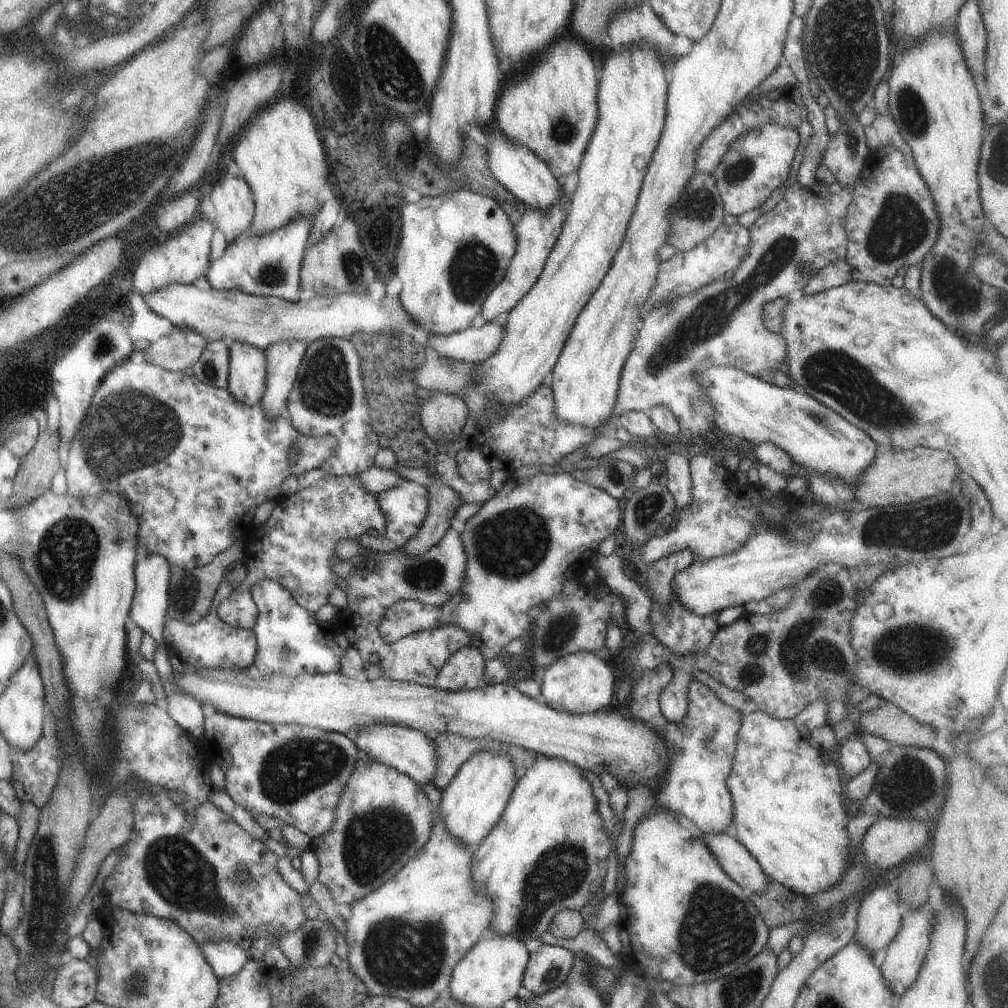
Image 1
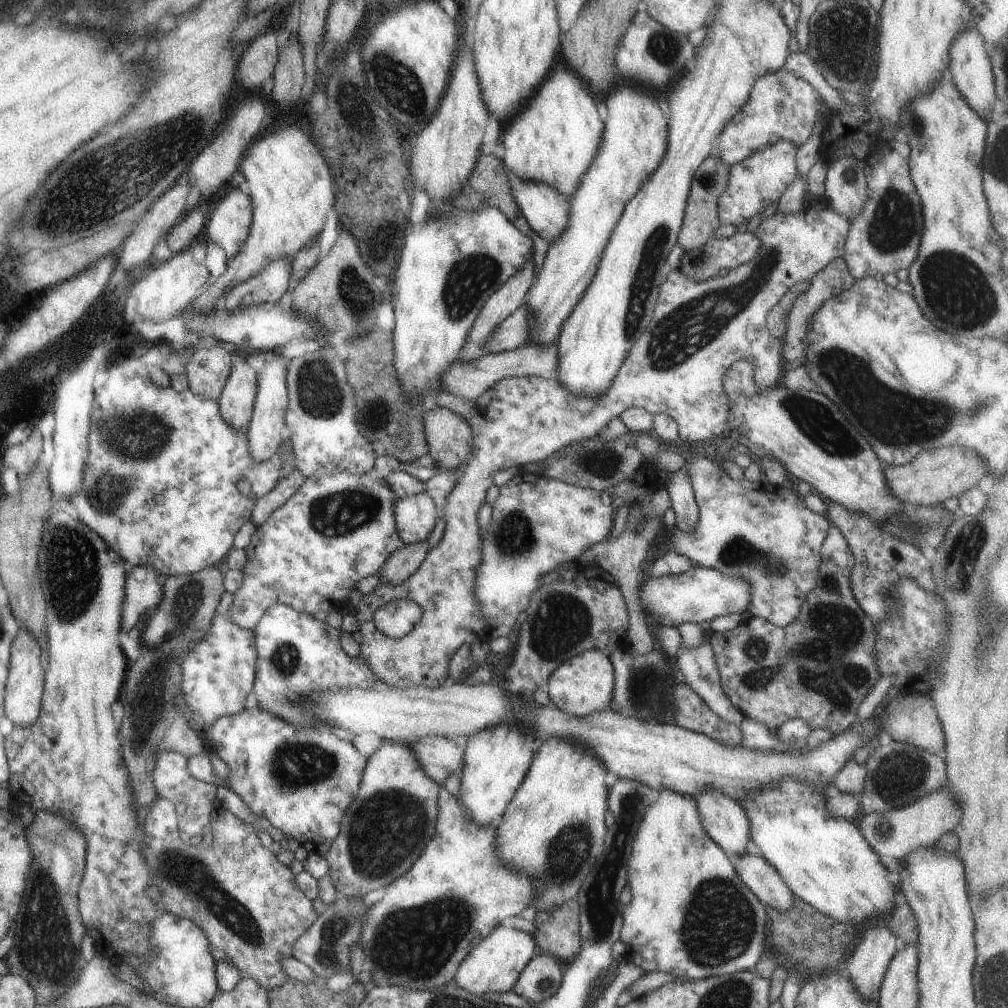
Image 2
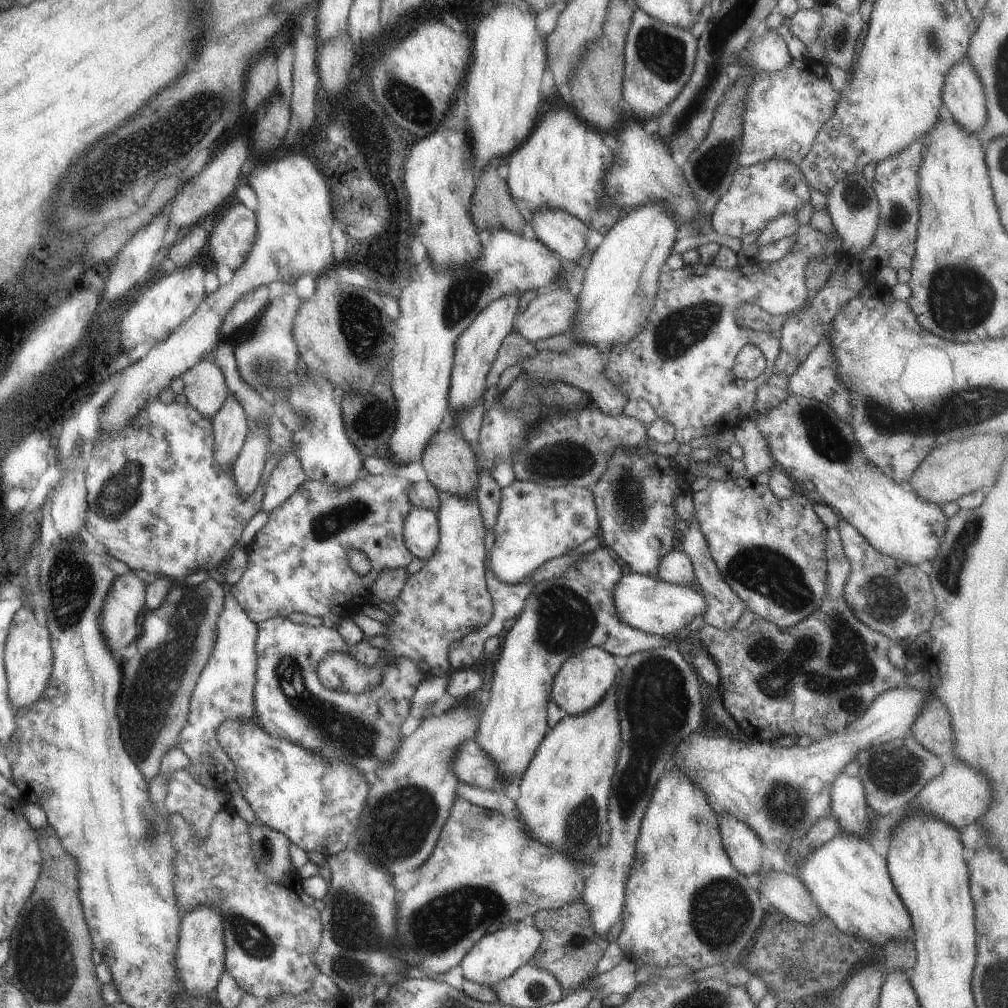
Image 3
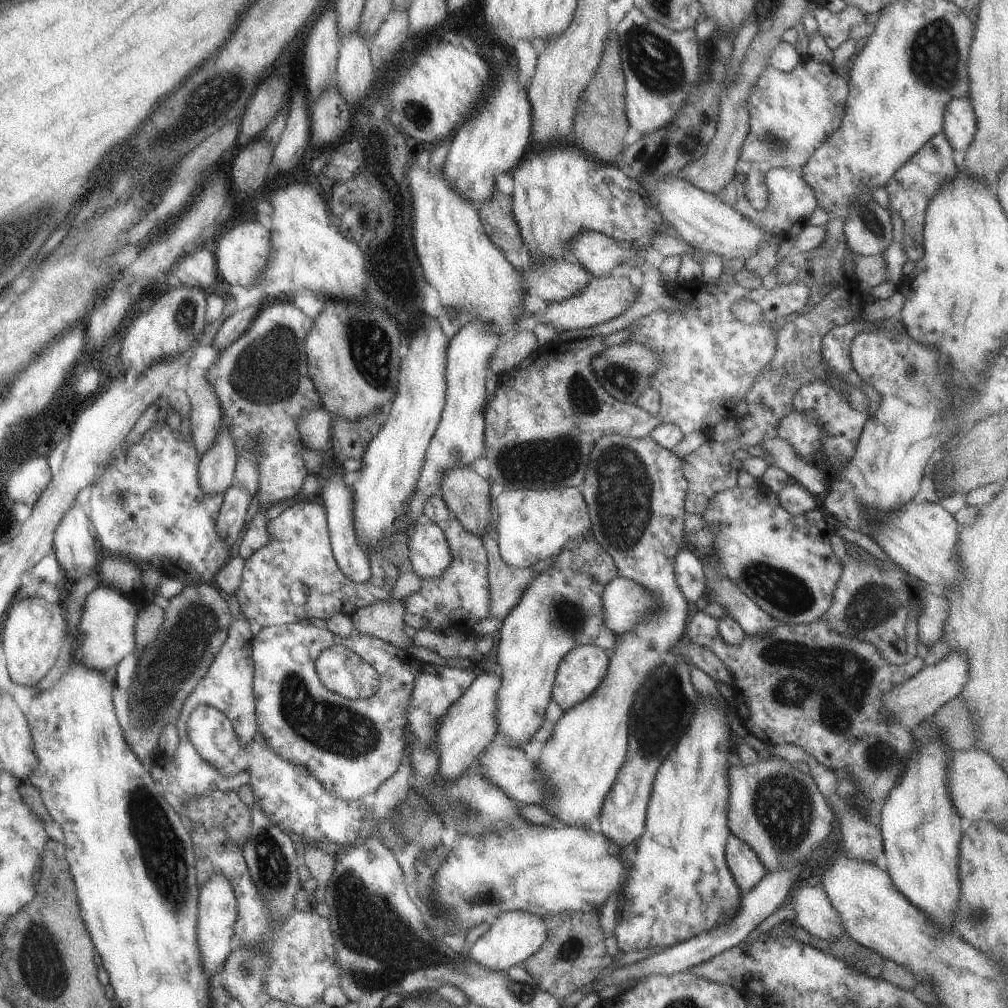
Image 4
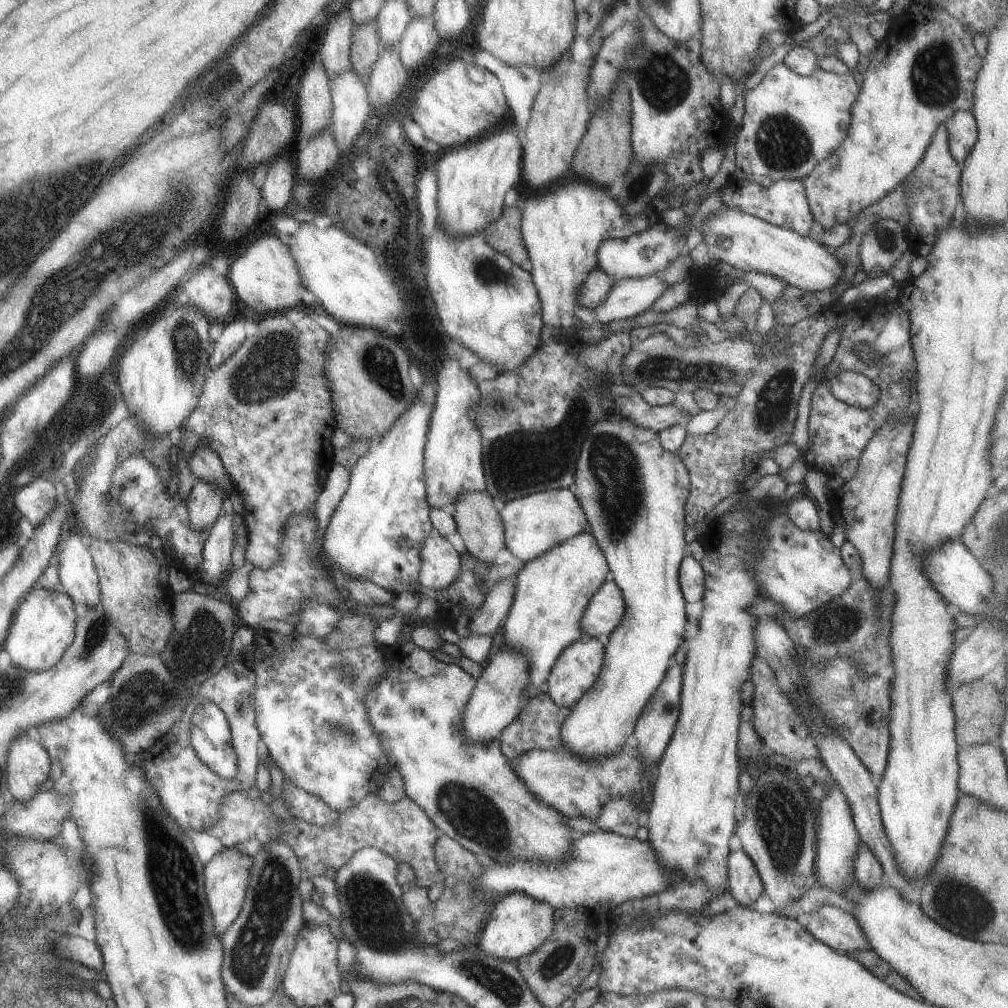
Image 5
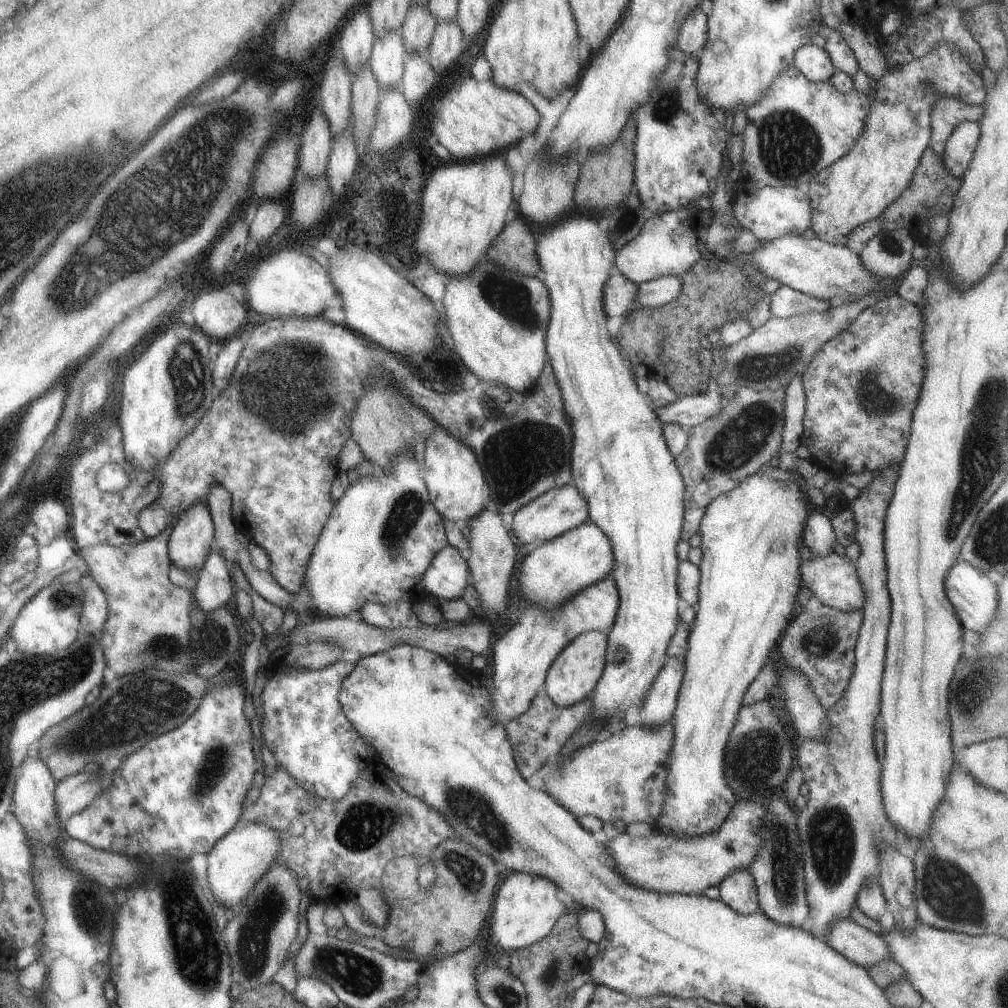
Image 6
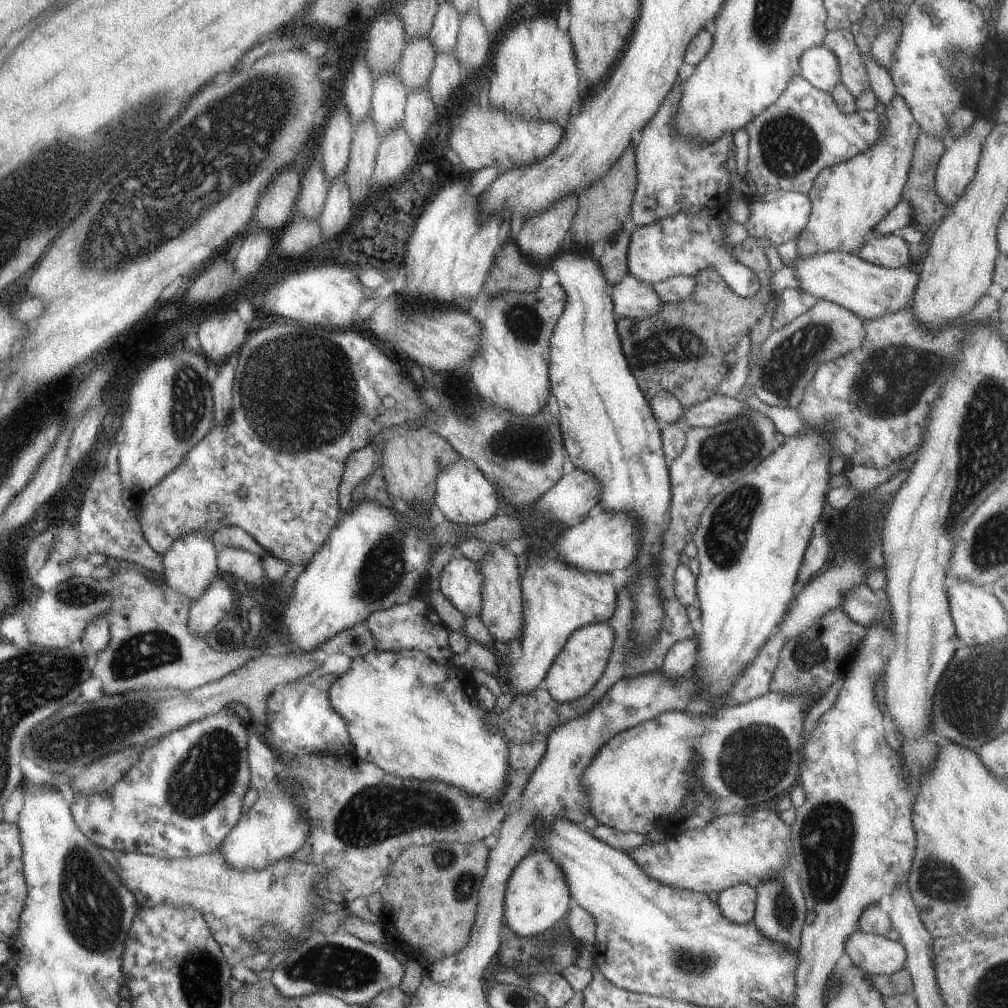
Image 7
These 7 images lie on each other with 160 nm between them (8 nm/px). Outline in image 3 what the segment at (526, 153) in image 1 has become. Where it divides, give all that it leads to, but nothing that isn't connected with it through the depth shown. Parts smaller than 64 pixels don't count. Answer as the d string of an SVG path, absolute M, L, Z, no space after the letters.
M539 209L529 220L537 240L559 258L578 264L587 254L587 225L559 209Z

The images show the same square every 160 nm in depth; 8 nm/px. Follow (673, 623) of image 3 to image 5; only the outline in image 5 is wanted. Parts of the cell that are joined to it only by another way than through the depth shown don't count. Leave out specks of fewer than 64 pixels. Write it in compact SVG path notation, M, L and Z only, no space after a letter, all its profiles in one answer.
M609 578L591 595L580 616L583 638L607 634L617 626L624 611L620 588Z

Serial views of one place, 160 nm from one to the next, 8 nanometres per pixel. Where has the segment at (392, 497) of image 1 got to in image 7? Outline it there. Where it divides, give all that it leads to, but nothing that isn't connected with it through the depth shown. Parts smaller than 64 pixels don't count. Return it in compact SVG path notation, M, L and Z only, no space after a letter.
M455 554L437 578L438 590L464 617L477 617L481 604L482 580L477 564Z

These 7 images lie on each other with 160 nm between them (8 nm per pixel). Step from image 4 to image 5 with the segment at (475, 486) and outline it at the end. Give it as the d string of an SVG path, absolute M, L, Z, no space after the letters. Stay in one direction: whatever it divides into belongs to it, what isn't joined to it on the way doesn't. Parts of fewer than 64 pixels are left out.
M485 490L465 491L460 493L453 506L449 507L456 524L456 531L463 539L467 554L484 565L492 565L495 554L504 548L504 528L491 499Z

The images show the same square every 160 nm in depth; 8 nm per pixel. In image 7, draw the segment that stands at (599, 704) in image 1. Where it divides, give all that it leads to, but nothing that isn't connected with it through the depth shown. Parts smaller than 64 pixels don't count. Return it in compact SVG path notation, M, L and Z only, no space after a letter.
M607 621L580 626L567 637L566 643L551 661L551 666L537 688L547 691L558 703L568 703L582 697L603 674L614 638L615 633L607 625Z

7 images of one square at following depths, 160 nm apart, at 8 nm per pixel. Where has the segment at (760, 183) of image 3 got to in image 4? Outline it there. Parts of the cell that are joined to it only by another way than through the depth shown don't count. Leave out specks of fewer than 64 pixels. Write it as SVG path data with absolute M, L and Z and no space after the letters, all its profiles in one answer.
M773 167L764 174L764 185L768 192L766 203L763 208L754 209L745 198L742 186L745 177L741 173L735 173L727 184L720 188L715 196L738 212L744 219L762 228L771 235L783 238L795 238L799 231L807 226L807 221L813 209L817 206L811 188L805 184L801 168L788 169L787 167Z

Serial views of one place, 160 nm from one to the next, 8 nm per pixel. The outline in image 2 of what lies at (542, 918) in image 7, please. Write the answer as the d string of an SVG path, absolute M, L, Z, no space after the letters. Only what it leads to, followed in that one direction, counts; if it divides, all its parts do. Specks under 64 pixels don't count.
M499 925L477 942L463 958L453 976L453 984L478 997L481 994L510 991L527 962L533 958L533 952L535 952L535 942L531 935Z

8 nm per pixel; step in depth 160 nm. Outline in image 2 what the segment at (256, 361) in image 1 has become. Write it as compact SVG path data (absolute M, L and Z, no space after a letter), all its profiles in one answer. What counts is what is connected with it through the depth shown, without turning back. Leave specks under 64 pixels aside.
M245 359L233 363L225 386L217 398L219 416L235 432L246 430L249 424L256 392L256 376Z

